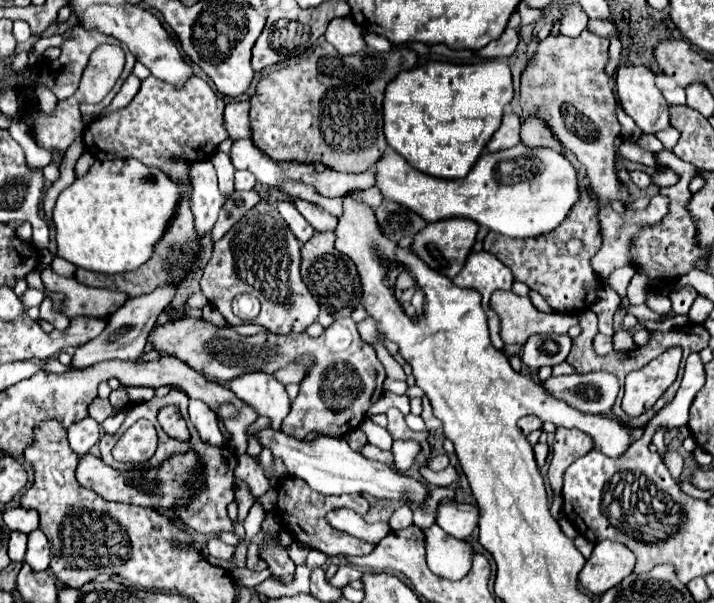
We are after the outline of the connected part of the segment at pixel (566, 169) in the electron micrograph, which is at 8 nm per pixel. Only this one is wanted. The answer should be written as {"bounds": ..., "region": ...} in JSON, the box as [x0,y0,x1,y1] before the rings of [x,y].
{"bounds":[374,143,580,239],"region":[[[520,143],[516,147],[510,147],[498,153],[484,153],[464,179],[438,179],[432,175],[420,173],[418,169],[412,169],[412,165],[408,165],[404,157],[400,157],[398,153],[384,155],[374,167],[376,167],[376,187],[382,191],[384,199],[396,201],[420,213],[420,217],[424,217],[428,223],[450,219],[450,217],[468,217],[478,225],[488,227],[494,233],[514,237],[514,239],[538,237],[538,235],[550,233],[566,219],[574,203],[580,199],[576,167],[560,151],[554,151],[548,147],[528,147]]]}

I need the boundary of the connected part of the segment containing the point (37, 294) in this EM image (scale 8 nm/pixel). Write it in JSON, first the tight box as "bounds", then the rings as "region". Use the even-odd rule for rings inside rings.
{"bounds":[22,287,44,309],"region":[[[28,287],[28,291],[22,295],[22,305],[24,305],[24,309],[30,309],[30,307],[40,305],[44,298],[42,291]]]}

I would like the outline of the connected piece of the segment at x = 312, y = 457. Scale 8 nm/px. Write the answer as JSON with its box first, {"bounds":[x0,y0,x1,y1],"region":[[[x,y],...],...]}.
{"bounds":[258,427,428,505],"region":[[[272,427],[260,431],[258,439],[262,447],[270,447],[272,455],[284,461],[290,475],[304,479],[314,491],[322,495],[342,495],[342,493],[368,495],[370,493],[372,497],[378,497],[378,499],[388,499],[388,501],[408,503],[408,505],[426,501],[428,489],[424,483],[390,469],[386,463],[378,463],[378,461],[370,461],[362,457],[360,453],[352,451],[344,439],[320,437],[312,441],[300,441],[282,431],[274,431]]]}

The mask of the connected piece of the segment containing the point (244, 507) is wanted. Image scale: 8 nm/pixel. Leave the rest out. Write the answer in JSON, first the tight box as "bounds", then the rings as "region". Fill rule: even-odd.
{"bounds":[234,479,254,525],"region":[[[234,479],[234,489],[236,489],[236,497],[234,501],[238,503],[238,525],[246,519],[250,507],[254,505],[252,493],[248,493],[248,485],[244,485],[240,479]]]}

